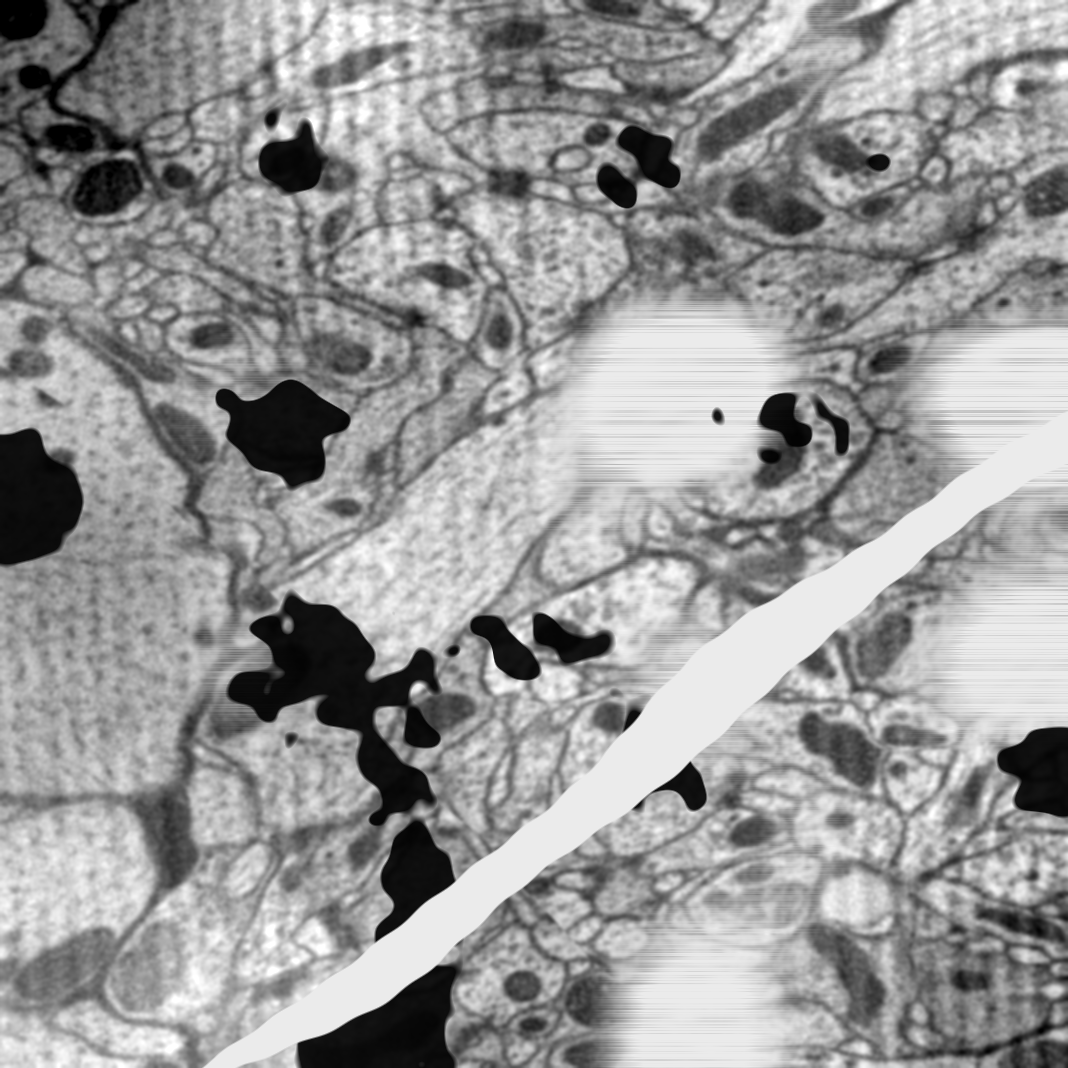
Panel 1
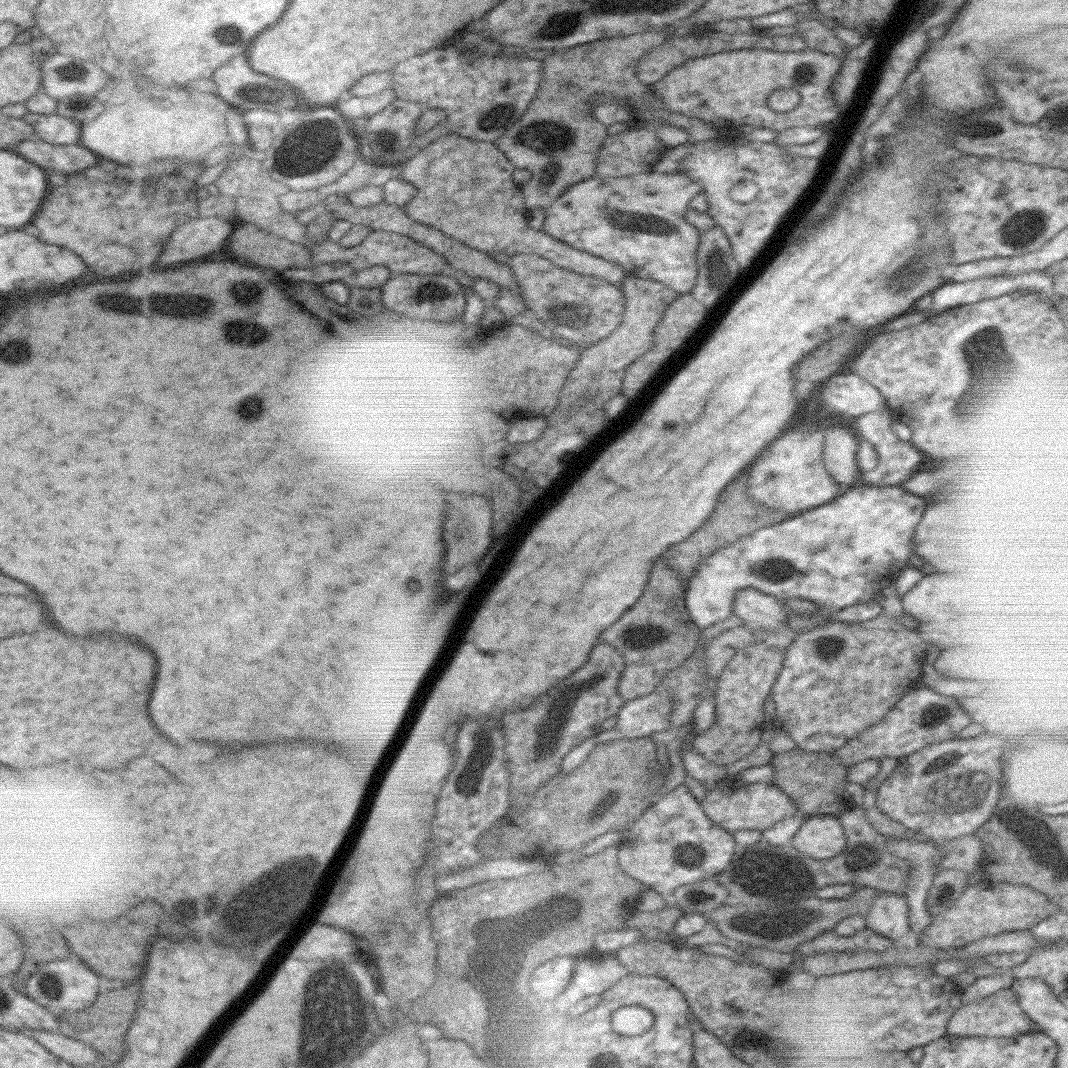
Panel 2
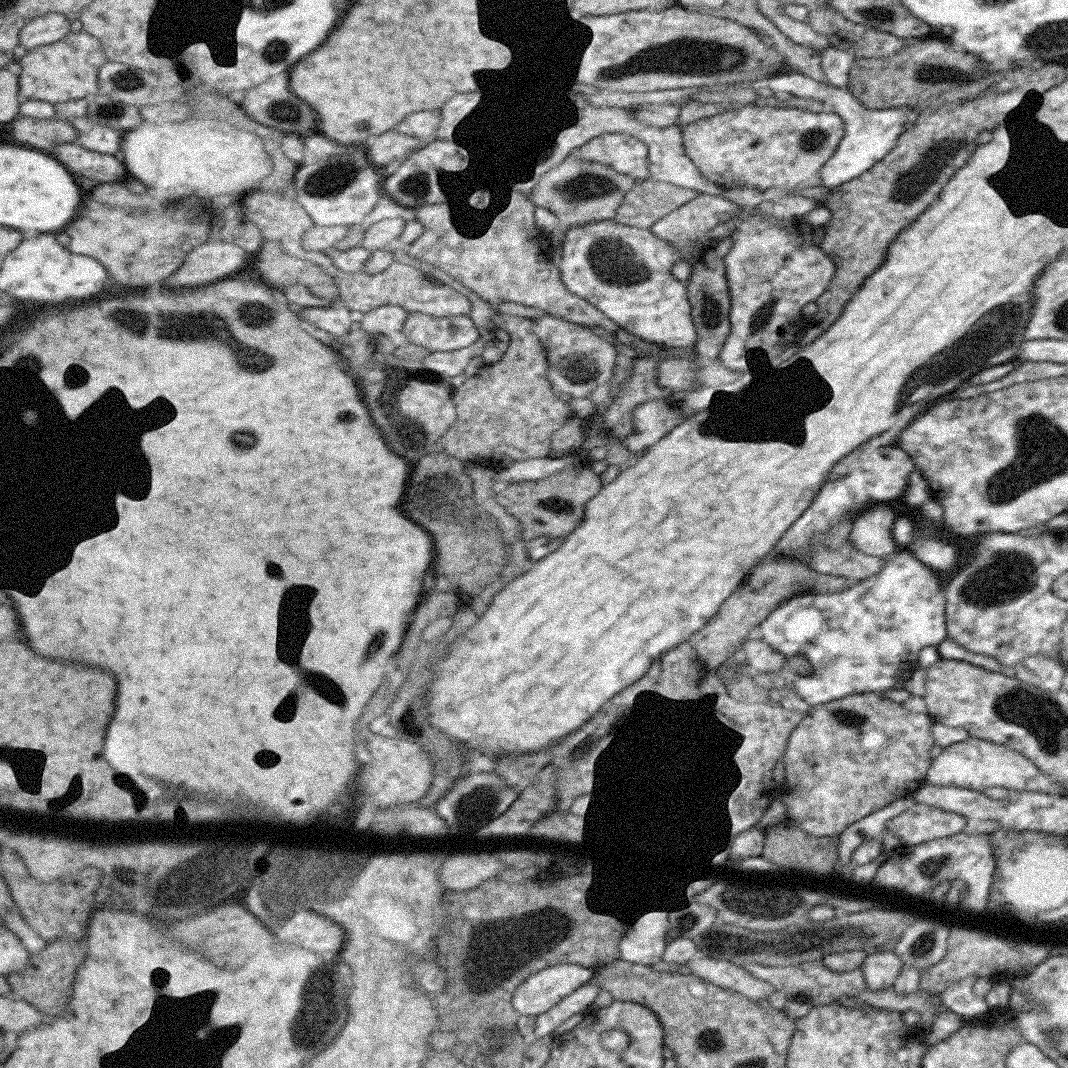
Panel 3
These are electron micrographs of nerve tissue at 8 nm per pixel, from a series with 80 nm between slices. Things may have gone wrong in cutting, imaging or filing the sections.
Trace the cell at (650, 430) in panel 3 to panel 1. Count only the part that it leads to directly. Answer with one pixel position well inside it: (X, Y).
(509, 392)

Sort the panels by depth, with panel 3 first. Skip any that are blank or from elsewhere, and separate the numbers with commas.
3, 2, 1

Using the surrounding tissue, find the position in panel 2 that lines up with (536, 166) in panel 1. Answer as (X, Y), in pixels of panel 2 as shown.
(745, 111)

